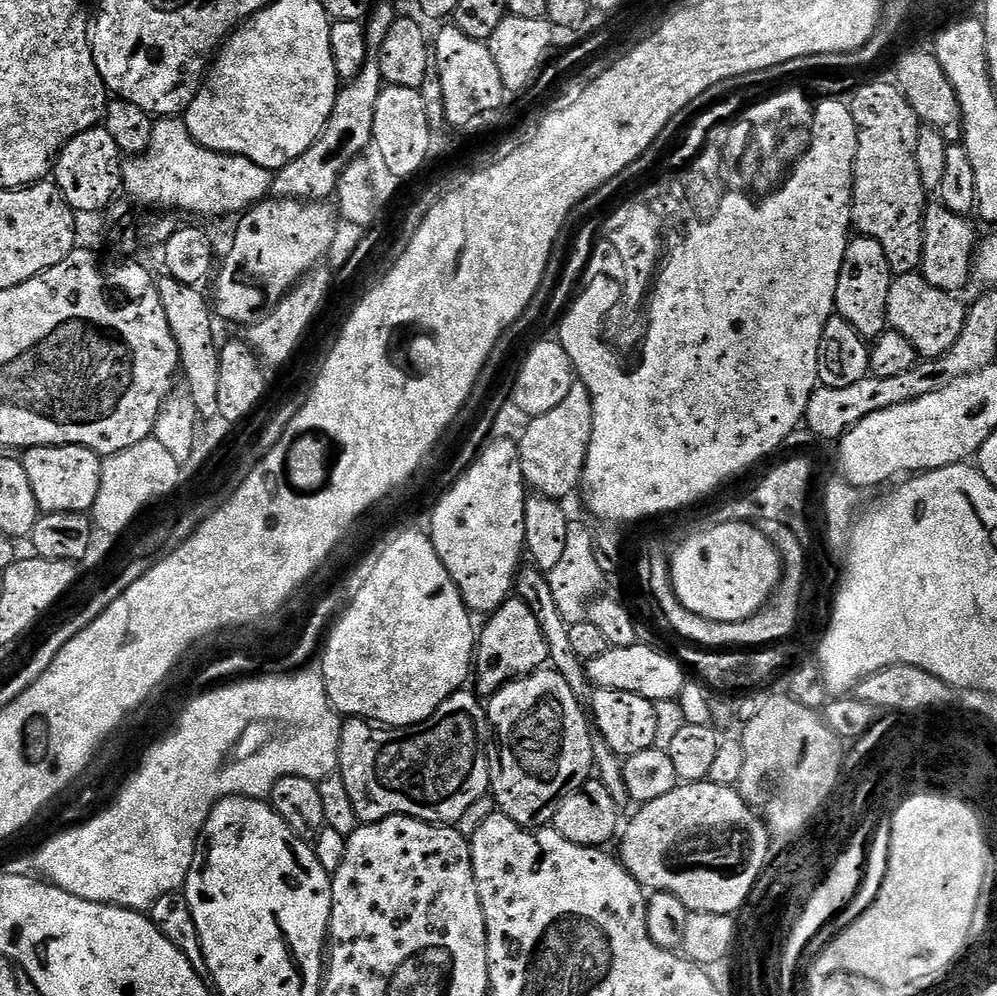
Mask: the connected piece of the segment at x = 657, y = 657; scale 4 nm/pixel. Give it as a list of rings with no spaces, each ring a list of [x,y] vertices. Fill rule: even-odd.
[[[637,642],[626,648],[609,646],[606,654],[587,661],[588,679],[597,689],[620,690],[626,694],[638,694],[642,698],[657,702],[673,700],[680,696],[686,683],[686,668],[675,655],[667,656],[648,644]],[[673,656],[673,657],[672,657]]]

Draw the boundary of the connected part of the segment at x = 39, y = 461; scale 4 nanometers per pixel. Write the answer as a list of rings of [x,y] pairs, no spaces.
[[[55,444],[49,448],[29,448],[22,459],[41,513],[91,513],[100,493],[103,476],[102,460],[95,452],[77,444]]]

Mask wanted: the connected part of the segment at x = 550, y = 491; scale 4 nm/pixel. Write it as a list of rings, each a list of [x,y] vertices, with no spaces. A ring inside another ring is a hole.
[[[573,384],[562,406],[556,406],[550,414],[529,419],[528,429],[518,437],[520,461],[527,487],[533,493],[563,501],[572,491],[581,487],[588,447],[592,437],[592,395],[588,386]]]

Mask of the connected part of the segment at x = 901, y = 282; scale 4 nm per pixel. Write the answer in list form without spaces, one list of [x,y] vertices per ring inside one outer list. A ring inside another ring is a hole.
[[[919,274],[896,276],[890,286],[890,298],[886,302],[888,328],[910,341],[917,357],[936,360],[950,351],[964,329],[966,308],[956,300],[959,299],[953,293],[930,286],[930,282],[926,282]]]

